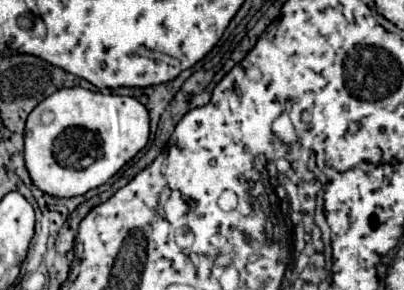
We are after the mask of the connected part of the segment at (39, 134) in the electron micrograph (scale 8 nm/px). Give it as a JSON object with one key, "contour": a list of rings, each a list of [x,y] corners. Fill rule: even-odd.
{"contour":[[[83,87],[61,89],[41,101],[25,127],[25,165],[35,187],[53,197],[77,197],[109,181],[129,159],[133,159],[149,139],[149,113],[135,97],[121,97]]]}

